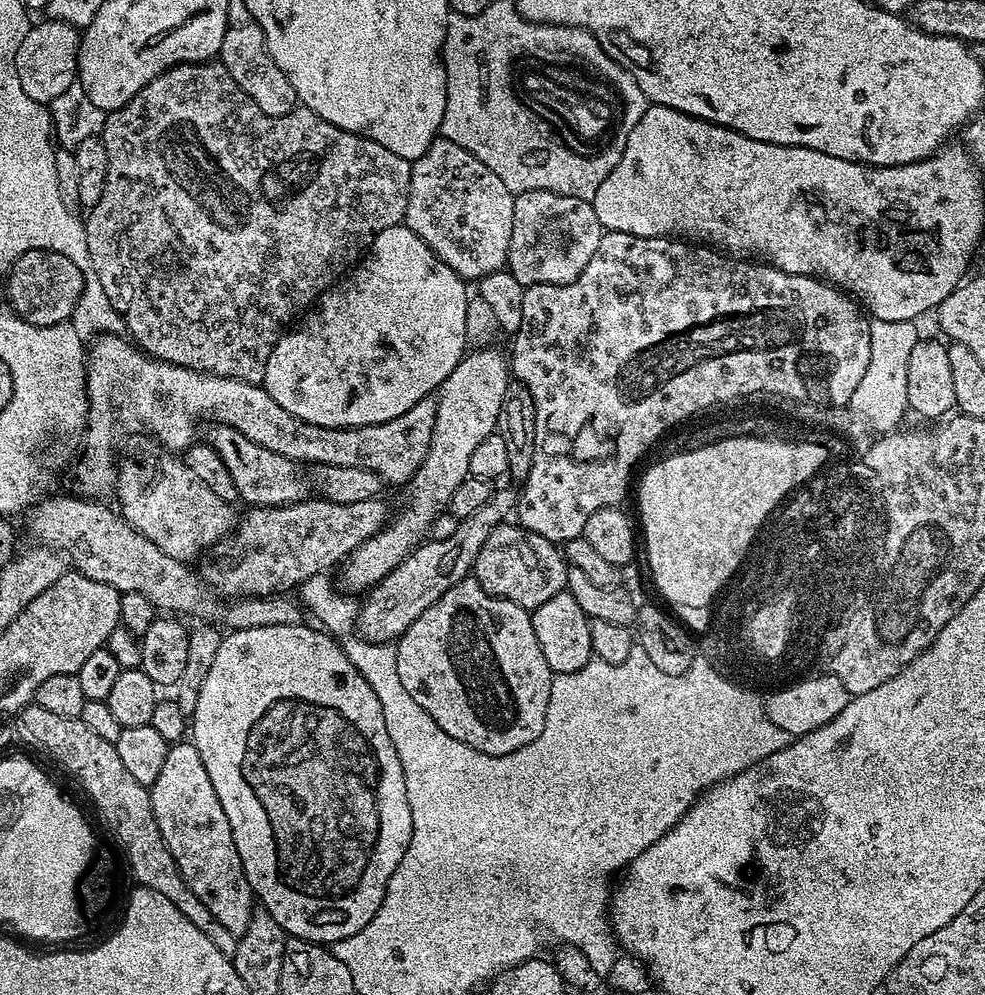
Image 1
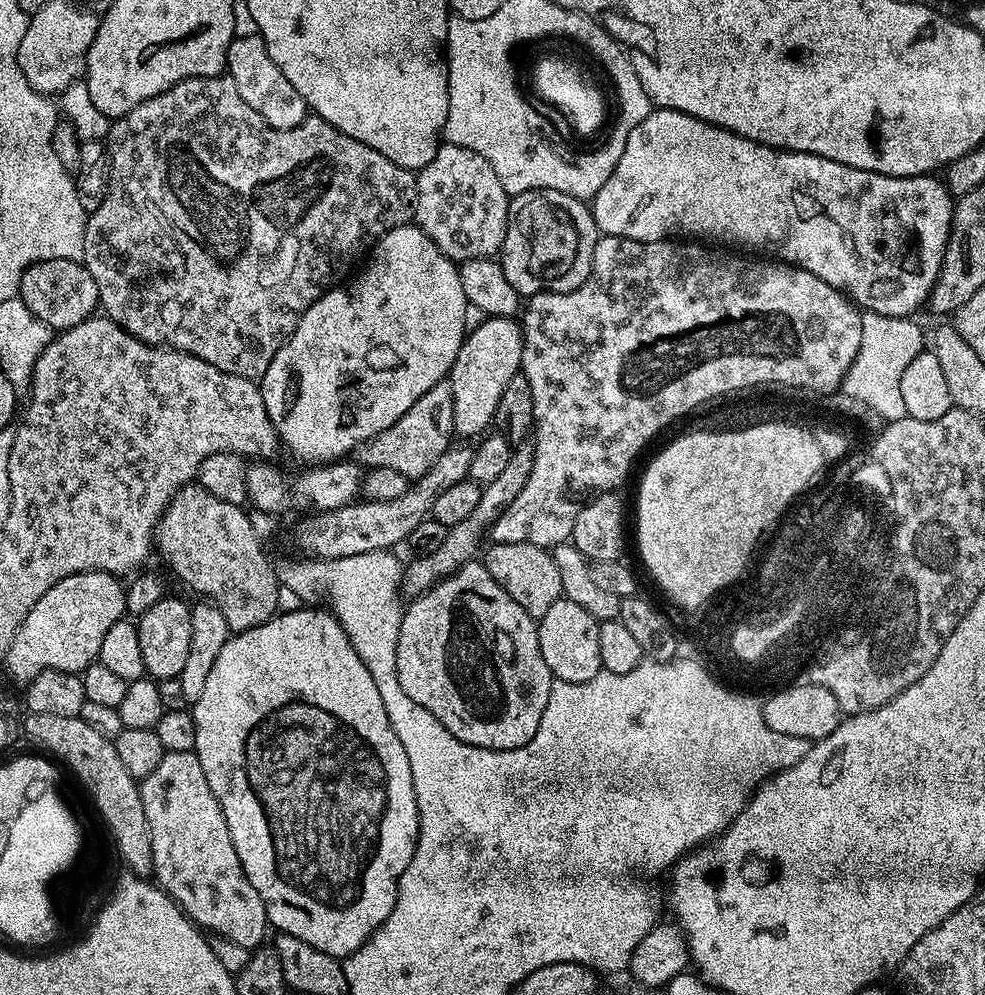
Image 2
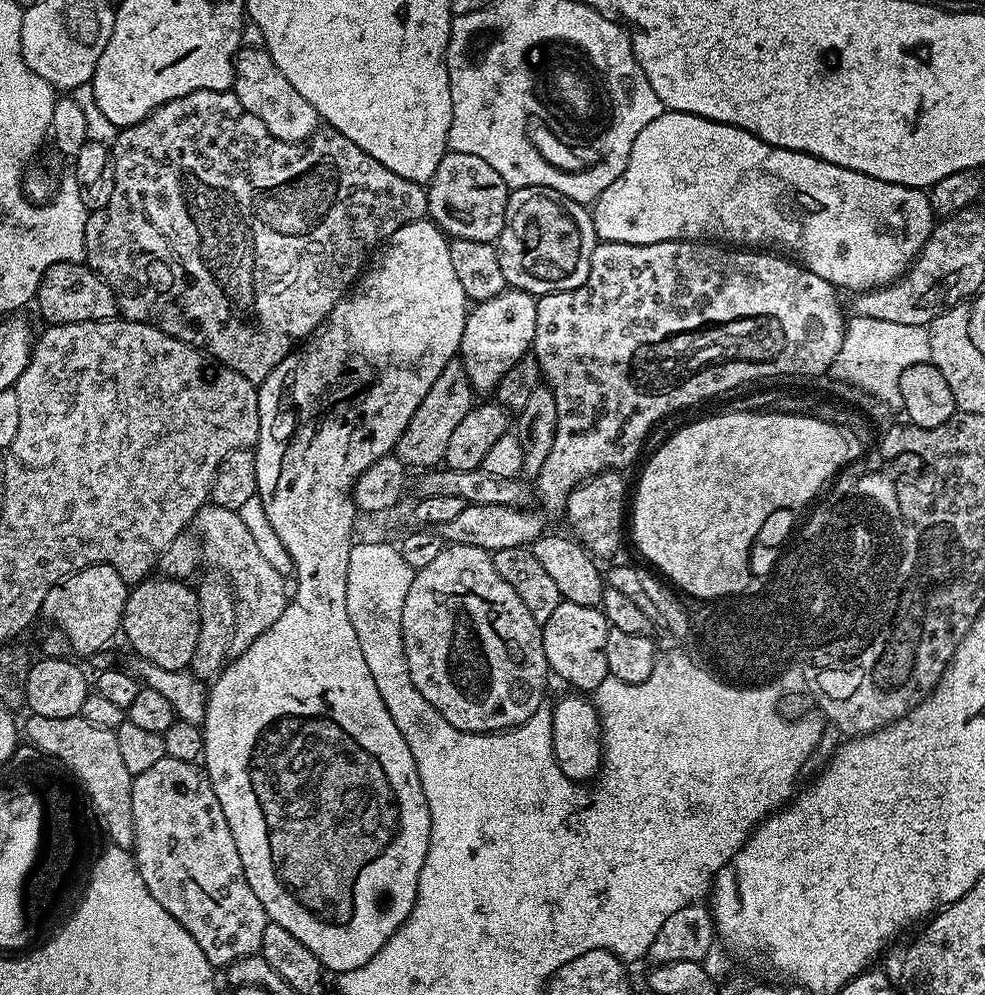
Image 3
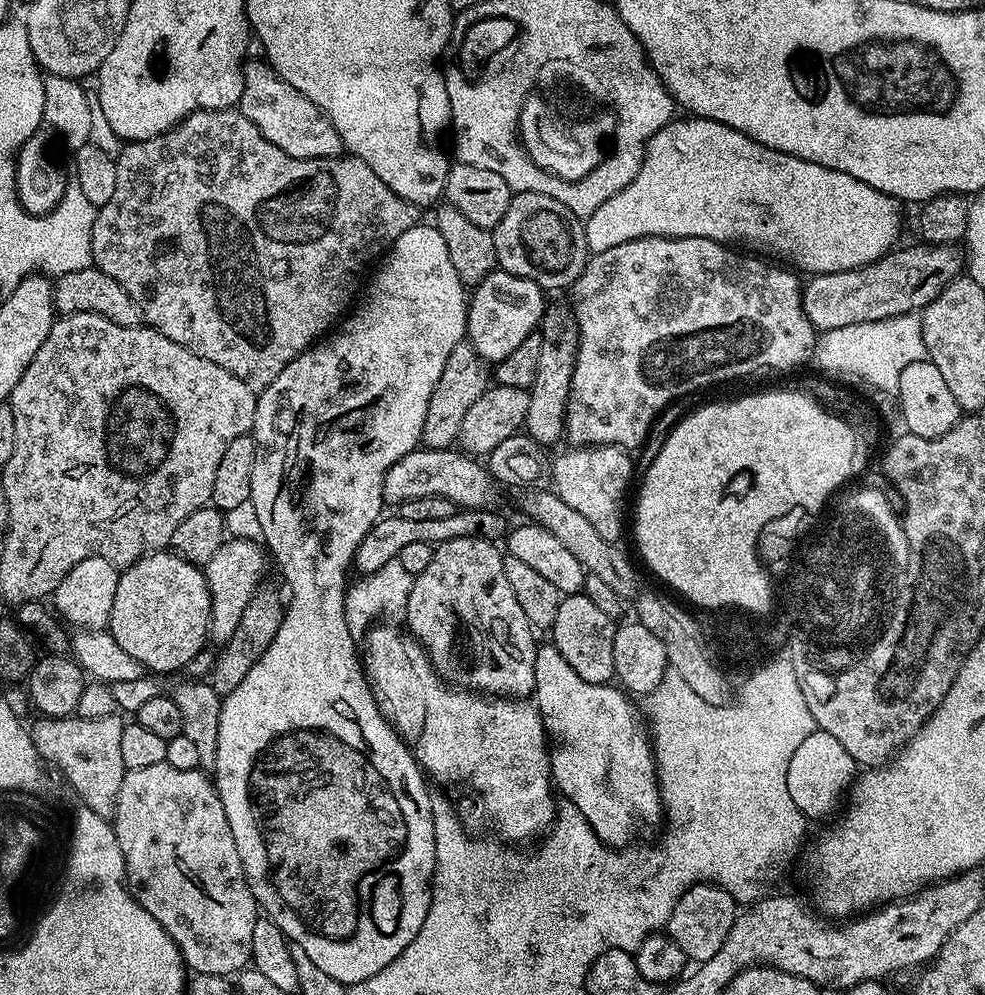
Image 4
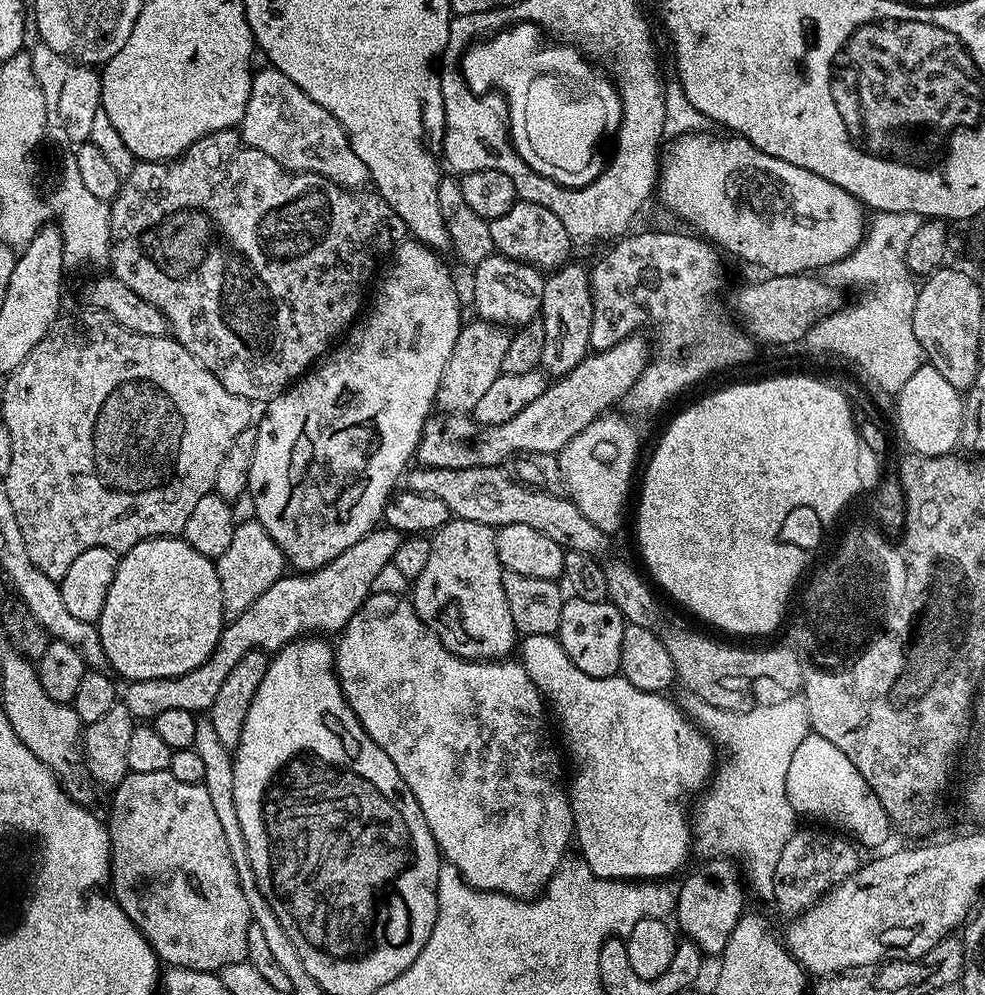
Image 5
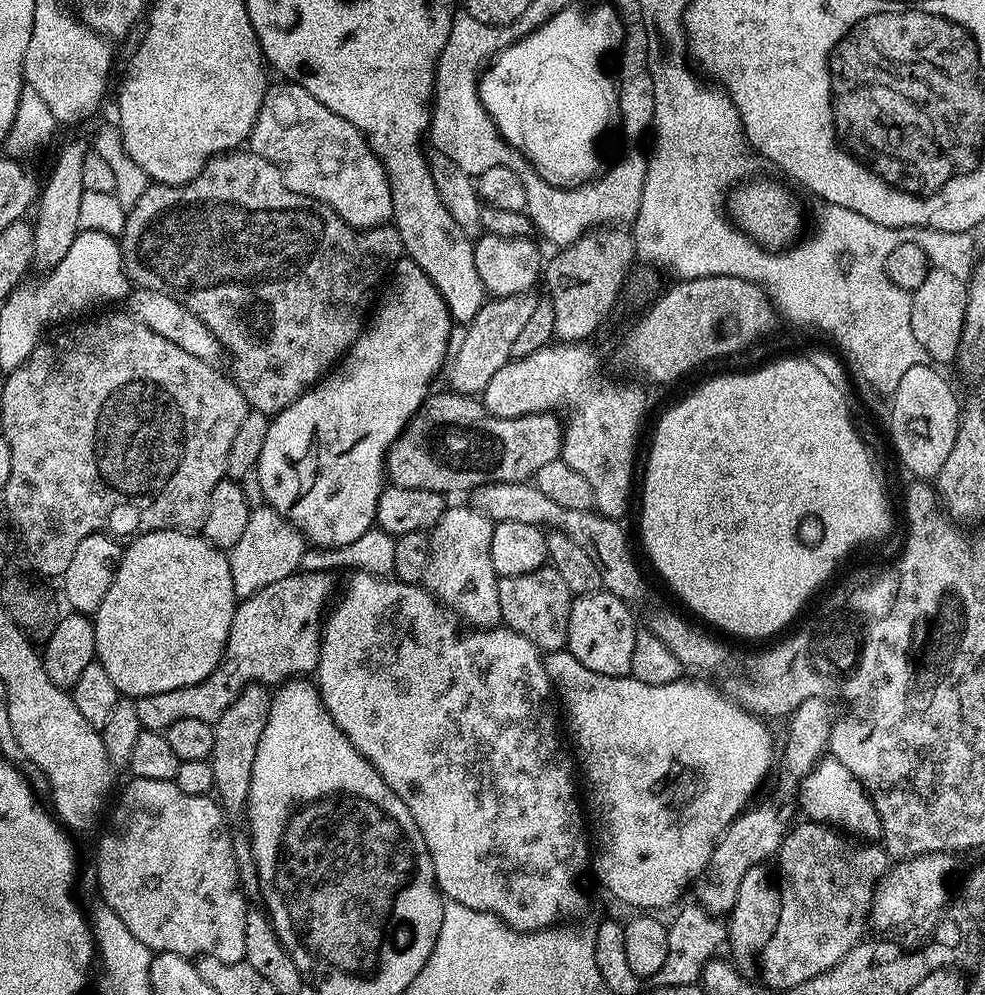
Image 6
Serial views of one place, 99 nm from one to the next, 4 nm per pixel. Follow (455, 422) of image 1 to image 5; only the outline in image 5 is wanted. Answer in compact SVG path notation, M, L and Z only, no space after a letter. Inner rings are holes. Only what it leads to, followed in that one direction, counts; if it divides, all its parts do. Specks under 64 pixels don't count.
M493 254L486 262L475 265L473 272L472 304L479 319L501 326L519 326L539 317L545 282L541 269Z

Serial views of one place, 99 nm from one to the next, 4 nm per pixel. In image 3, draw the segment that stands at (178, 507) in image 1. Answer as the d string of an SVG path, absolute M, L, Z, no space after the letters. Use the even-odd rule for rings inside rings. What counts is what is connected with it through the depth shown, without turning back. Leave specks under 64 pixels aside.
M211 502L203 504L194 519L194 531L200 538L200 550L205 565L213 564L226 577L236 597L236 621L234 622L234 638L230 638L229 657L241 656L261 634L266 634L278 618L282 618L282 610L286 610L290 599L290 588L284 585L285 573L274 570L266 557L258 550L250 530L242 523L239 512L226 510L226 506L218 506Z

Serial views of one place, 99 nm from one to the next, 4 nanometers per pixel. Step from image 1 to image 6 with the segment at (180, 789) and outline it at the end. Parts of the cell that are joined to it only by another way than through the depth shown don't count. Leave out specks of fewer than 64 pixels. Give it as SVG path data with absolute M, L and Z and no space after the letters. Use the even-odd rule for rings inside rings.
M132 778L129 781L124 788L124 793L120 796L120 801L116 804L116 809L112 812L108 833L101 838L100 845L96 848L96 878L100 882L100 896L104 899L101 901L107 908L114 910L114 914L118 914L122 922L126 922L126 930L130 930L130 934L134 934L134 938L138 938L138 942L142 942L142 946L149 953L169 952L189 958L213 956L218 958L218 962L241 963L246 954L246 914L250 910L250 904L240 887L240 875L232 845L234 832L233 829L228 829L227 818L229 817L225 809L211 795L199 796L178 790L175 780Z

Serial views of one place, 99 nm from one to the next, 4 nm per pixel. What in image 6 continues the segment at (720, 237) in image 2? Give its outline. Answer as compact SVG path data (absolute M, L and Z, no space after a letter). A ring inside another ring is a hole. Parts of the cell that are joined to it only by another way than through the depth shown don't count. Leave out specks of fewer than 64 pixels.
M752 178L737 183L728 193L726 212L732 223L756 243L769 250L783 250L801 235L800 227L804 224L804 216L790 189L783 188L776 180L760 179Z

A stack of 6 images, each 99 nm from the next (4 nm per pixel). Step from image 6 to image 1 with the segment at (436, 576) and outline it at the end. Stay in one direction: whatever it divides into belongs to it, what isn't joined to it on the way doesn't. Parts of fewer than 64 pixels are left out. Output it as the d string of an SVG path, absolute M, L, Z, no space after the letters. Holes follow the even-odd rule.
M469 578L458 582L458 586L450 586L450 590L446 590L446 594L442 594L442 598L438 598L438 602L434 602L434 606L430 606L430 610L422 610L422 614L418 618L414 618L411 626L400 635L399 640L395 641L395 645L398 682L402 682L402 686L406 686L406 694L410 698L414 698L414 702L418 706L422 706L422 710L426 714L430 714L430 718L434 722L438 722L438 726L442 730L446 730L446 734L450 738L454 738L457 744L470 746L473 752L498 757L502 754L510 754L522 746L534 742L534 738L538 738L538 734L542 734L546 722L546 710L552 702L554 673L550 670L550 666L546 666L546 657L542 655L542 650L538 646L538 638L534 634L529 609L514 606L514 602L490 595L486 590L482 590L478 581Z

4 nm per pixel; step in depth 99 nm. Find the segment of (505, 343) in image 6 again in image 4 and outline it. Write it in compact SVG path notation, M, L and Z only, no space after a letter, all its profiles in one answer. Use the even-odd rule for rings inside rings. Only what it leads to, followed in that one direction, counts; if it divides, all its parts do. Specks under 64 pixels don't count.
M461 342L450 350L450 358L446 358L446 367L442 369L442 378L434 386L434 394L430 394L430 406L426 406L426 422L422 422L420 439L425 448L452 448L459 441L462 430L462 418L466 418L466 410L482 398L482 394L490 387L490 368L484 359L474 350L474 346Z

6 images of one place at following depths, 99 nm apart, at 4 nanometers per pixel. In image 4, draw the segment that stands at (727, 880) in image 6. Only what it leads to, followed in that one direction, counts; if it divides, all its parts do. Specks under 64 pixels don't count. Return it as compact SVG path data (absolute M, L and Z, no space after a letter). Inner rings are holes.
M696 883L693 888L686 890L686 894L682 894L682 898L678 898L676 904L673 904L672 913L666 922L666 934L688 955L689 961L703 962L714 958L714 954L722 950L722 942L726 942L730 926L734 926L738 915L737 897L731 895L733 893L720 887L719 883Z

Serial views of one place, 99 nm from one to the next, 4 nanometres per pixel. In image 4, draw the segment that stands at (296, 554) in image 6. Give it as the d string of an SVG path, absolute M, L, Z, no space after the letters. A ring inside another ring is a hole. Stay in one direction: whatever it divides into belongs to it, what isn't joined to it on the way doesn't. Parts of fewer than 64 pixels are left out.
M228 538L222 546L218 546L214 558L202 565L206 586L210 590L208 634L213 645L216 643L216 646L223 646L230 642L230 638L234 638L234 630L238 630L238 622L242 622L242 610L246 610L252 596L261 587L264 556L266 560L265 549L257 541Z

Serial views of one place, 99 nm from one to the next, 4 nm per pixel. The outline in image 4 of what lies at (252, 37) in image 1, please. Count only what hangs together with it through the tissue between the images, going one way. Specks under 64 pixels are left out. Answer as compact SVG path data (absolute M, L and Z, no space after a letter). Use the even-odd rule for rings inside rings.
M248 60L244 66L244 81L242 82L242 98L240 99L238 110L278 150L286 150L294 158L303 160L313 160L314 158L330 158L331 156L341 155L345 151L344 143L340 140L338 130L328 120L328 115L306 94L294 90L286 78L282 78L272 65L261 60Z

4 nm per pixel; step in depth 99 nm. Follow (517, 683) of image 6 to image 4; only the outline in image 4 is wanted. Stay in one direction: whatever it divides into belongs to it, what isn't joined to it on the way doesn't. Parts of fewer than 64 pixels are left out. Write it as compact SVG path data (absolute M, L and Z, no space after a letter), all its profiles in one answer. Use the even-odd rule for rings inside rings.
M388 622L369 627L367 636L363 637L362 667L380 713L412 751L427 779L437 780L448 788L457 784L476 795L458 804L458 815L469 833L488 833L512 846L527 845L524 844L527 840L535 841L547 833L558 815L558 803L552 782L550 741L535 703L524 698L497 698L469 692L444 683L434 670L428 651L407 631L399 632Z

